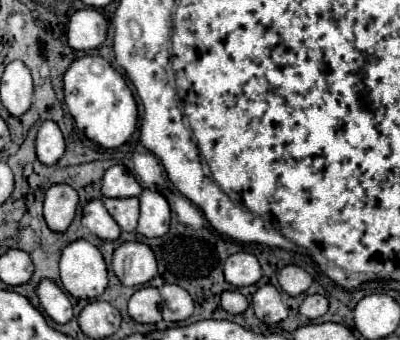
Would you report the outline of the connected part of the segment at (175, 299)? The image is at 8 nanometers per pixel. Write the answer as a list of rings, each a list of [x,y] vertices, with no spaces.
[[[164,285],[160,289],[160,297],[164,301],[162,315],[164,321],[186,321],[194,313],[194,301],[186,289],[178,285]]]

